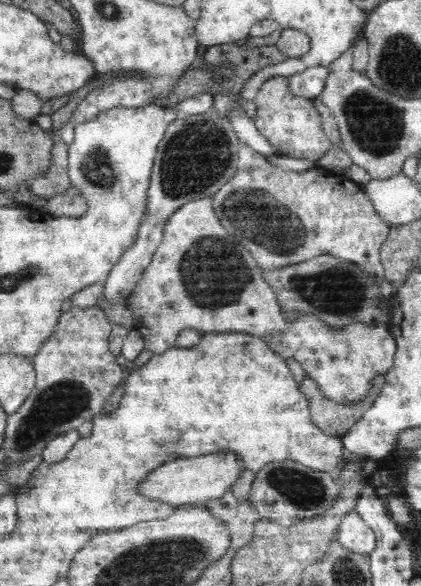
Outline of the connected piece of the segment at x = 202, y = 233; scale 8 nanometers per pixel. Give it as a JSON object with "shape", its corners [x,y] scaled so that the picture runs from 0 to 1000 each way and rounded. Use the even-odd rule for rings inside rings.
{"shape":[[[506,336],[456,341],[435,348],[397,375],[387,413],[373,420],[368,433],[335,478],[299,517],[321,531],[325,558],[342,580],[342,596],[375,608],[392,597],[423,590],[420,573],[432,565],[461,561],[487,568],[577,567],[618,573],[629,584],[658,573],[658,604],[677,613],[701,611],[729,642],[739,643],[758,664],[786,684],[836,688],[872,679],[888,645],[914,640],[933,625],[941,580],[922,549],[898,556],[872,556],[862,549],[800,563],[779,556],[751,539],[701,539],[677,543],[646,488],[629,478],[625,462],[601,435],[520,377],[506,360]]]}

